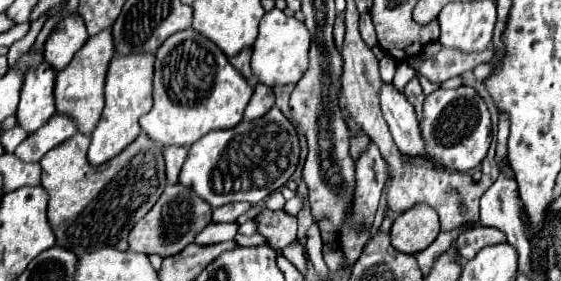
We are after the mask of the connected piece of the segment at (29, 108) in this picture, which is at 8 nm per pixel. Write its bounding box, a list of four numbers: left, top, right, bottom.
[16,61,56,133]

